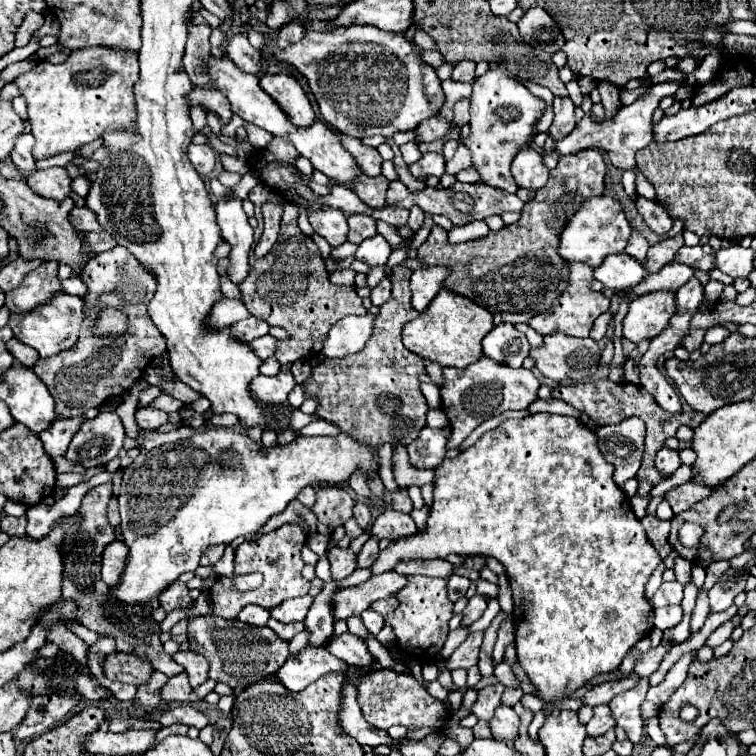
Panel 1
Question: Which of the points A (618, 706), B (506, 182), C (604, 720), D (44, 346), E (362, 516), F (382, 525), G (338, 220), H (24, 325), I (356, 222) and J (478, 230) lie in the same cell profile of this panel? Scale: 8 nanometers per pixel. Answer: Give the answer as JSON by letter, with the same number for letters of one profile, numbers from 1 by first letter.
{"A":1,"B":2,"C":3,"D":4,"E":5,"F":6,"G":7,"H":4,"I":8,"J":9}

